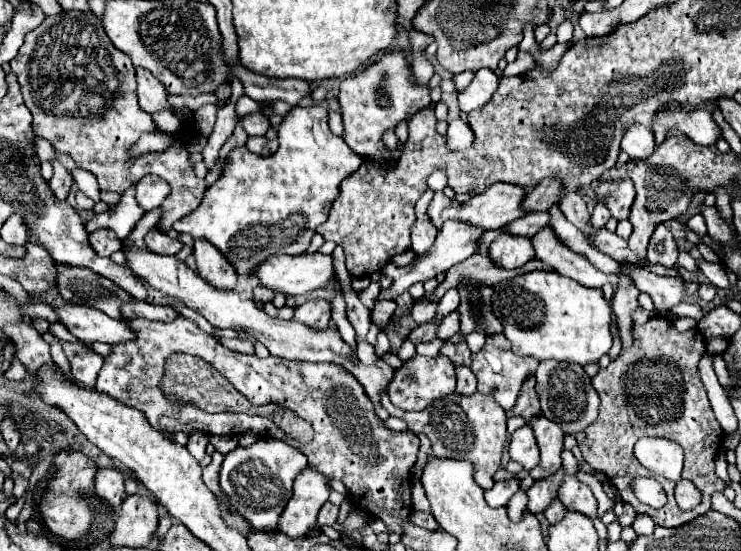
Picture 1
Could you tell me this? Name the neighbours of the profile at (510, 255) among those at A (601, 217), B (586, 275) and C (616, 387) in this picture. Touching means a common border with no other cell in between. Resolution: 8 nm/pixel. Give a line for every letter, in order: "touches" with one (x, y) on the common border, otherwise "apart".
A: apart
B: touches (533, 246)
C: apart

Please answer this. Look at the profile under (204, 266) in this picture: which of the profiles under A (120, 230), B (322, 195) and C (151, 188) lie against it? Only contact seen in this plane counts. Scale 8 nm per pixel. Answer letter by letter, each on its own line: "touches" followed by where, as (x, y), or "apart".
A: apart
B: touches (220, 252)
C: apart

